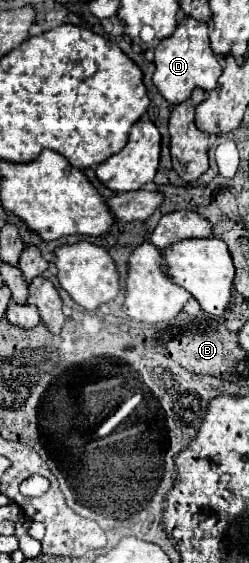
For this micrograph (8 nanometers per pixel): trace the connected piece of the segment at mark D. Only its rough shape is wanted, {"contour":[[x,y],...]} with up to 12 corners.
{"contour":[[184,18],[154,56],[154,84],[172,106],[222,74],[208,26]]}

